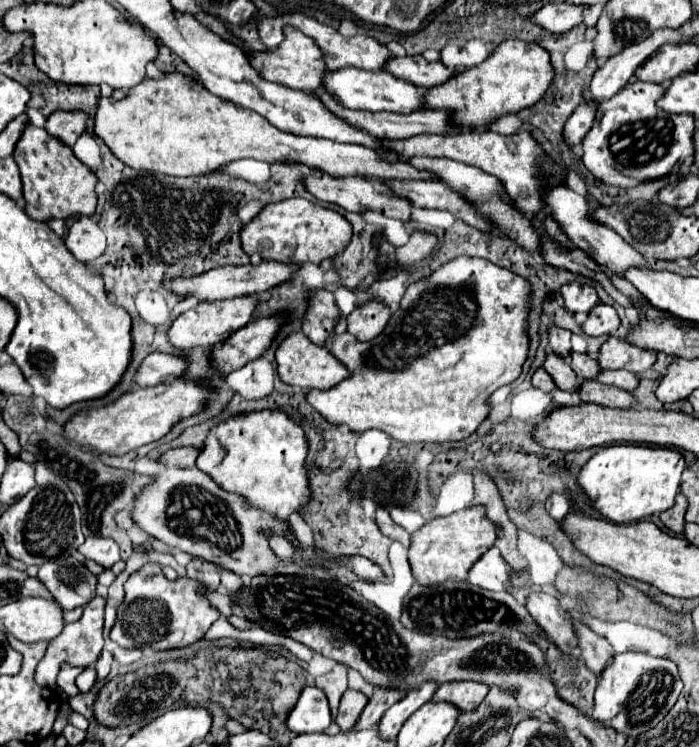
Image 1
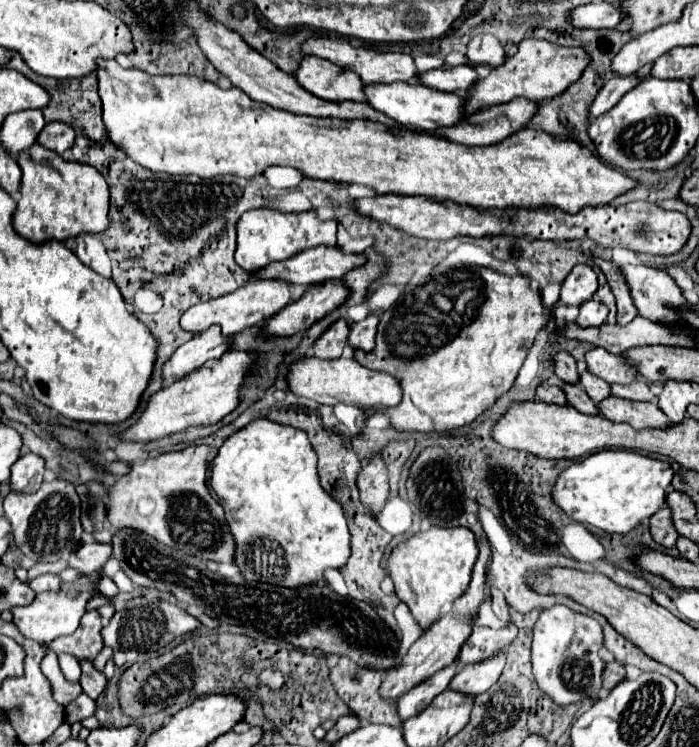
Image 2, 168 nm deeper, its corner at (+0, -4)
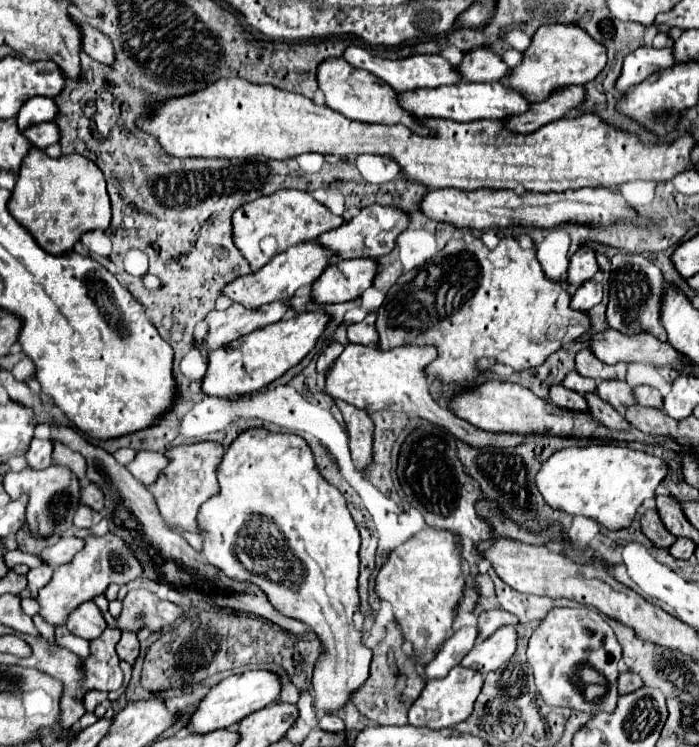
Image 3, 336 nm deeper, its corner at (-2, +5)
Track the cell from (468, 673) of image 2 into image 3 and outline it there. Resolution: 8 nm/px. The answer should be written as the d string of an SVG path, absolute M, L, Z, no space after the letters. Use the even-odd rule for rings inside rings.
M502 627L482 643L476 643L474 649L462 659L462 667L470 667L482 675L488 675L492 669L498 669L506 663L516 651L516 629Z

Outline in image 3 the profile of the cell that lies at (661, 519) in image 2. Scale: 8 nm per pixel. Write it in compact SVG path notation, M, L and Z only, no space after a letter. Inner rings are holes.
M648 509L644 515L642 515L642 531L644 535L656 545L656 547L670 547L676 537L670 535L670 531L666 531L666 527L662 525L662 519L658 517L658 511L656 509Z

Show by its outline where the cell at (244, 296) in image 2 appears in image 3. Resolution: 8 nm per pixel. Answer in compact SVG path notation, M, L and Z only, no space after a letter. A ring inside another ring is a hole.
M300 243L294 245L282 253L278 253L270 263L266 263L260 271L256 273L248 273L238 277L236 281L232 281L230 285L226 285L222 289L222 295L228 295L234 303L244 305L246 309L258 309L266 303L272 301L280 301L280 299L290 299L300 287L312 285L316 277L320 277L320 273L326 269L326 265L330 263L330 253L326 249L322 249L316 243Z

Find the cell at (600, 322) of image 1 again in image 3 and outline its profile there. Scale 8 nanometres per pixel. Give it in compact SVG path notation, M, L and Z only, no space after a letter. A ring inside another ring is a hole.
M594 279L586 281L572 297L572 307L576 311L590 311L594 305L598 305L602 301L602 285Z

